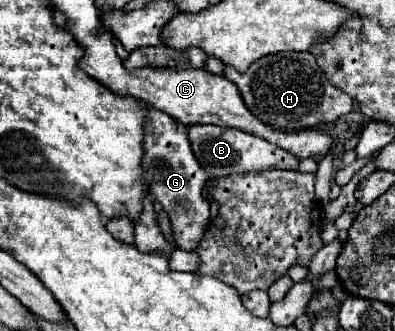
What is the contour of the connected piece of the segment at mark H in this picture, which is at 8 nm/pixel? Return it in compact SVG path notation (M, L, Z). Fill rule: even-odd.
M310 51L266 55L254 61L244 73L236 71L230 65L224 65L224 77L238 87L246 107L254 117L280 131L312 129L320 123L336 121L338 117L350 113L354 107L354 99L326 79L324 71Z

